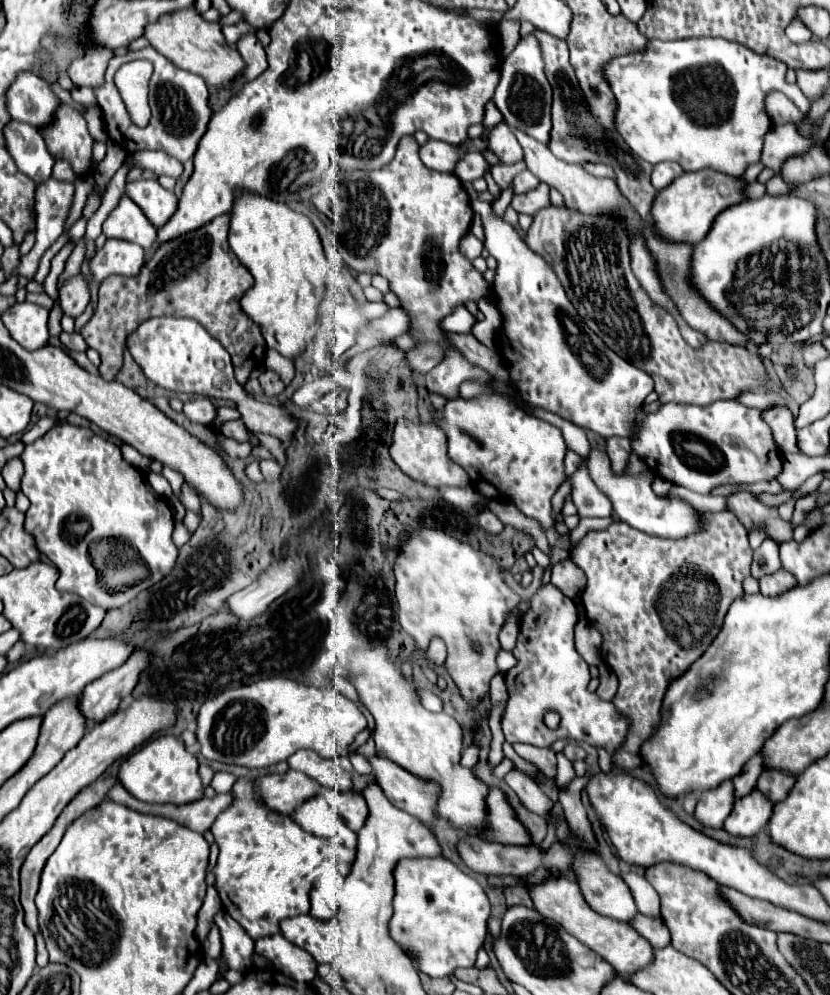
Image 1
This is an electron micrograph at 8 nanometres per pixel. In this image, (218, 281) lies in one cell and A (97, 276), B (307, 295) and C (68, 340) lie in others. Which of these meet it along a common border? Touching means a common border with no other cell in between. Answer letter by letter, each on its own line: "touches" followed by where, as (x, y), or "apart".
A: touches (127, 276)
B: touches (250, 289)
C: touches (83, 339)

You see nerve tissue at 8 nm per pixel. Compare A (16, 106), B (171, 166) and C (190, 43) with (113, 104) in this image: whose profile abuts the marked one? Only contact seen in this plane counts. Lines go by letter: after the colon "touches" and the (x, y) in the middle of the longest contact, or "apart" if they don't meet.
A: apart
B: touches (157, 150)
C: touches (177, 65)

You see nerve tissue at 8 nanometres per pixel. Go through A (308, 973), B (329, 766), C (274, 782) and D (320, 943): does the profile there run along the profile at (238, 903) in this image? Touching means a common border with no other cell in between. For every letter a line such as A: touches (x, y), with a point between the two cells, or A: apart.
A: touches (266, 935)
B: apart
C: touches (272, 809)
D: touches (290, 917)

